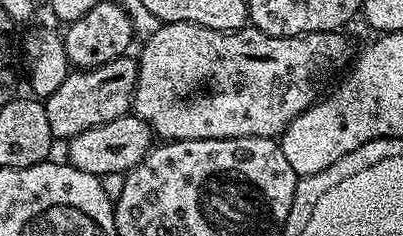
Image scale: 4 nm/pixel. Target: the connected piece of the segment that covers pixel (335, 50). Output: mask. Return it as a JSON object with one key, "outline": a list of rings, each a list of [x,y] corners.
{"outline":[[[160,23],[153,35],[142,41],[143,53],[138,53],[137,63],[139,73],[135,83],[135,99],[133,101],[134,115],[141,117],[147,124],[151,125],[152,133],[164,141],[173,140],[220,140],[221,138],[241,138],[242,136],[269,136],[272,138],[282,137],[286,130],[306,108],[311,107],[316,100],[320,99],[321,91],[315,84],[322,82],[326,76],[334,74],[338,68],[346,69],[352,63],[353,51],[351,44],[343,37],[342,31],[337,32],[310,32],[300,36],[270,36],[254,26],[244,26],[235,32],[218,32],[212,28],[206,28],[200,24],[176,24]]]}

